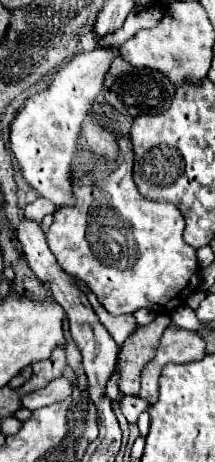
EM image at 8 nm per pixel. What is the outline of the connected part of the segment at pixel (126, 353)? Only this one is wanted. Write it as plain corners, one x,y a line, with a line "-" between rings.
160,314
148,326
138,328
120,348
118,364
122,368
122,380
118,386
122,394
130,394
130,396
138,394
140,372
154,358
160,346
160,338
168,326
170,326
170,316

